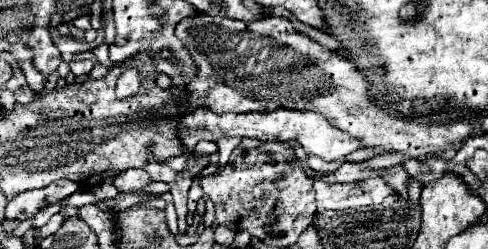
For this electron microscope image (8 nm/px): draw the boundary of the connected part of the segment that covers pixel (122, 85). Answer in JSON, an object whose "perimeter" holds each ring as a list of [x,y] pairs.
{"perimeter":[[[127,67],[119,79],[117,79],[117,85],[115,85],[115,95],[119,99],[125,99],[129,95],[135,95],[141,87],[141,73],[137,67]]]}

